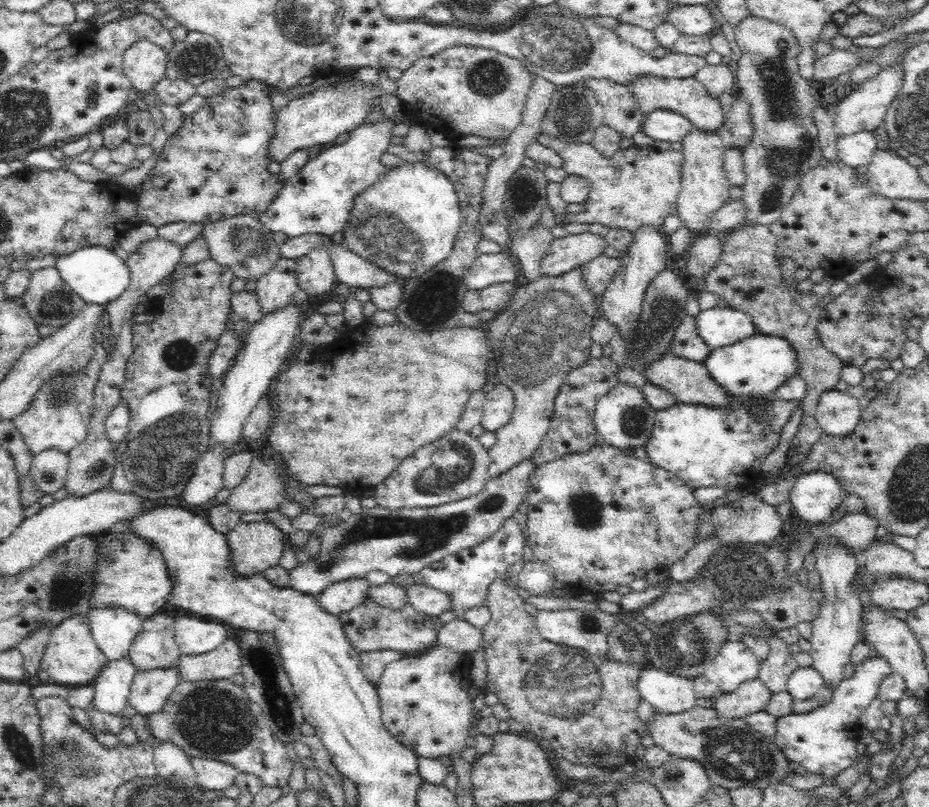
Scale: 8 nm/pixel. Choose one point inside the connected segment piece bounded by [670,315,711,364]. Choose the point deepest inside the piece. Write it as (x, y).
(686, 343)

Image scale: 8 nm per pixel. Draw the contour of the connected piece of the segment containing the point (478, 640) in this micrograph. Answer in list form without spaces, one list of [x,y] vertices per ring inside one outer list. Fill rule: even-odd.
[[[452,620],[448,624],[440,625],[438,630],[437,646],[454,650],[460,656],[467,654],[469,657],[477,657],[482,645],[482,630],[474,628],[465,620]]]

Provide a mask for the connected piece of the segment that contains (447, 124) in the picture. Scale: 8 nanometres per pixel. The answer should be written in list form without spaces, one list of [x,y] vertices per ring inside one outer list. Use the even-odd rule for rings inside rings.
[[[466,45],[452,46],[452,48],[448,48],[446,50],[442,50],[442,52],[438,52],[438,54],[434,54],[434,56],[419,58],[412,66],[410,66],[410,68],[408,68],[408,70],[403,71],[402,76],[399,79],[395,80],[398,86],[396,95],[402,102],[403,106],[406,104],[406,110],[408,110],[405,115],[408,116],[407,121],[411,118],[418,118],[419,116],[420,125],[429,126],[451,138],[458,138],[462,135],[501,140],[508,139],[510,134],[516,129],[516,126],[518,126],[520,121],[522,121],[522,114],[524,114],[524,108],[526,108],[526,98],[528,98],[527,94],[530,90],[532,81],[533,74],[530,73],[530,71],[528,71],[528,69],[518,59],[500,54],[494,49],[485,49],[478,46]]]

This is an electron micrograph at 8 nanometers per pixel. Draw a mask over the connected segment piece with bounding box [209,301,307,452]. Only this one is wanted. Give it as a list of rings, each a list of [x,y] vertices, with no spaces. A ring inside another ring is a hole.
[[[294,301],[280,310],[274,310],[272,314],[264,315],[248,334],[241,335],[242,345],[233,365],[227,370],[216,402],[216,410],[209,418],[209,448],[217,446],[232,452],[241,446],[242,426],[259,400],[267,394],[272,378],[276,376],[288,350],[292,348],[294,334],[306,312],[302,310],[302,304],[295,304]]]

